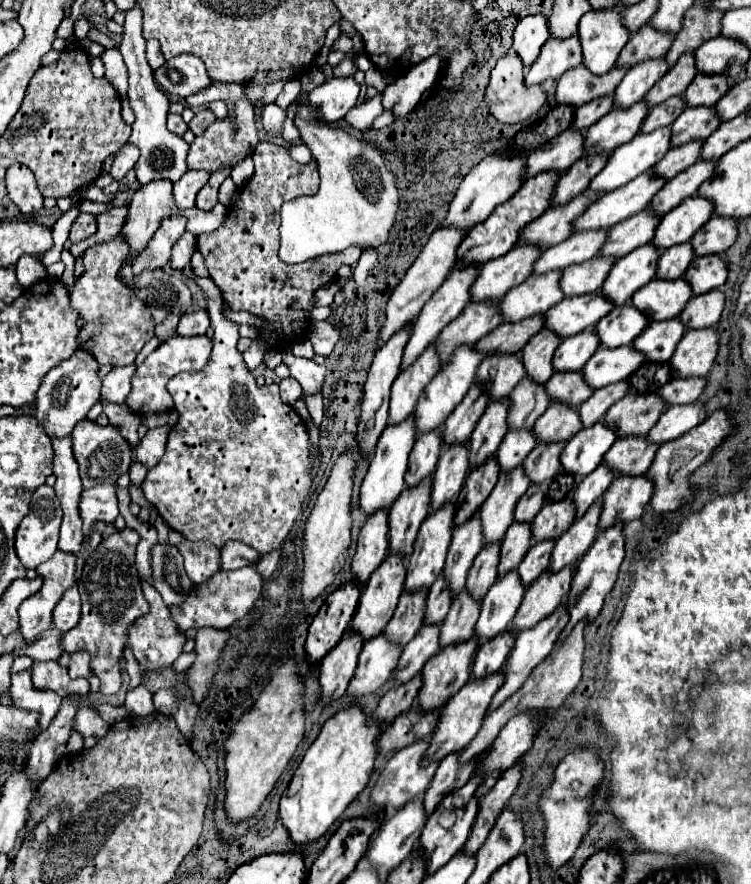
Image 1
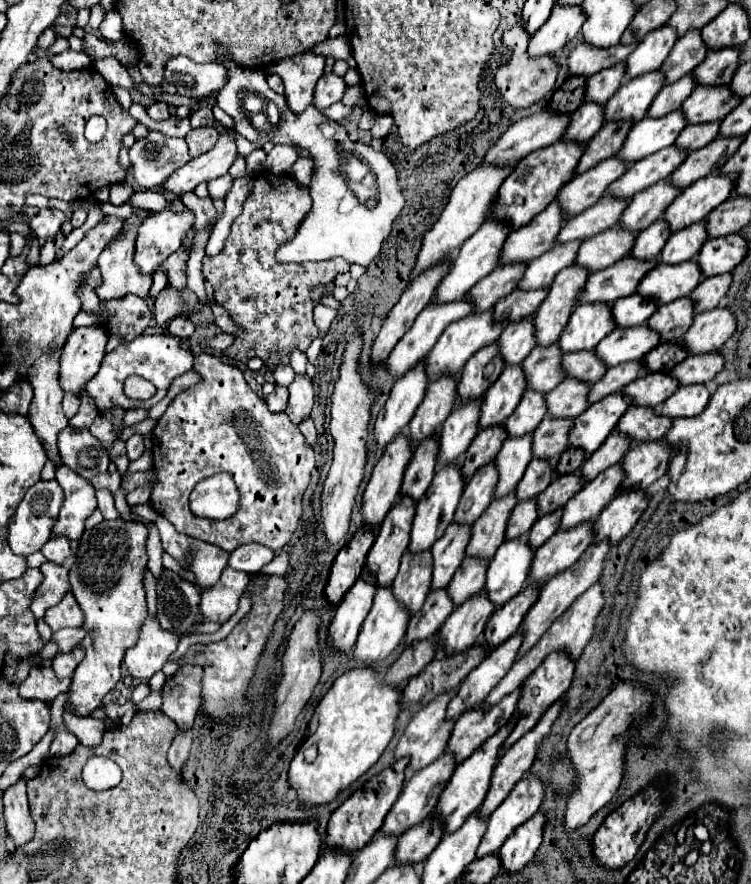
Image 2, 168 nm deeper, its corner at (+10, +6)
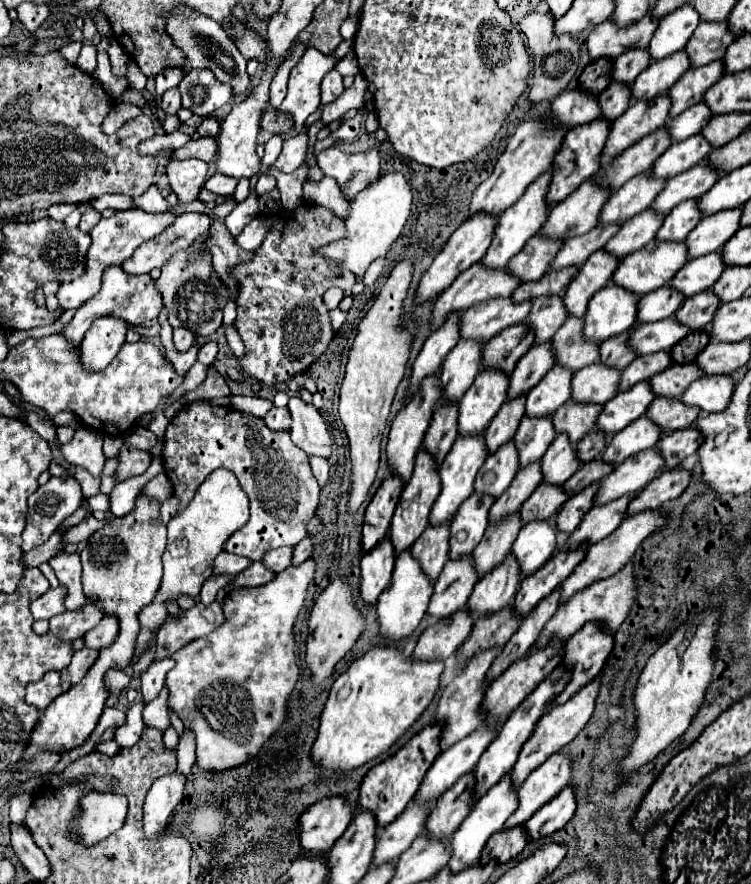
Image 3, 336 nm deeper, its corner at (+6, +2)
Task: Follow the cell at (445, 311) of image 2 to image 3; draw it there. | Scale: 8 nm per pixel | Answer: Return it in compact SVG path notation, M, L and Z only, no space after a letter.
M474 264L470 266L466 272L462 272L458 276L458 280L454 280L454 284L450 288L446 288L438 300L434 302L434 308L432 308L432 318L430 318L430 330L438 330L448 314L452 312L464 312L468 310L470 306L474 304L480 304L480 302L486 302L486 300L492 300L492 298L508 298L516 288L518 288L518 280L516 276L508 276L508 272L504 272L504 268L500 272L484 272L484 266L482 264Z

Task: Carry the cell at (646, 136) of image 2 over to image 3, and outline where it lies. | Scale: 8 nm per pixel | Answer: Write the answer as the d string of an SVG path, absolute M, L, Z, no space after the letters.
M698 102L692 108L684 110L680 116L668 120L666 132L672 142L682 142L694 134L700 134L700 130L708 124L710 118L712 118L712 114L708 112L708 106Z

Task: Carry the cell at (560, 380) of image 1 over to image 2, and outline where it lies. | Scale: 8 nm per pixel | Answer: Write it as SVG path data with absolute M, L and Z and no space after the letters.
M594 350L564 354L562 366L568 372L568 376L578 378L578 380L588 382L588 384L594 384L596 380L600 380L600 376L604 376L604 372L606 372L604 364L600 364L600 360L596 360Z

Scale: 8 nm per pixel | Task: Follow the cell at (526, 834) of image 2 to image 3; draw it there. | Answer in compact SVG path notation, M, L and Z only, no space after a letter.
M564 788L556 798L552 798L548 804L544 804L540 808L540 812L536 812L526 824L526 838L528 842L534 842L536 838L548 838L550 834L554 834L556 830L564 828L566 822L572 818L576 810L576 802L574 802L574 794L570 788Z

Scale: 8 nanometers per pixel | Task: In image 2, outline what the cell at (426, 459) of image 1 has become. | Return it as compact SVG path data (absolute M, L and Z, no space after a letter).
M440 376L440 380L428 384L426 396L408 424L408 436L414 448L424 438L440 430L440 424L450 416L454 408L452 400L456 400L456 384L458 380L454 376Z

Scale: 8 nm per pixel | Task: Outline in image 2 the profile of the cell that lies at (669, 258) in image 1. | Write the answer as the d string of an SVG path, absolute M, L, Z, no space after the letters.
M704 220L694 222L688 228L682 228L670 236L666 246L660 252L660 260L664 264L680 264L698 256L702 244L708 240L704 232Z

